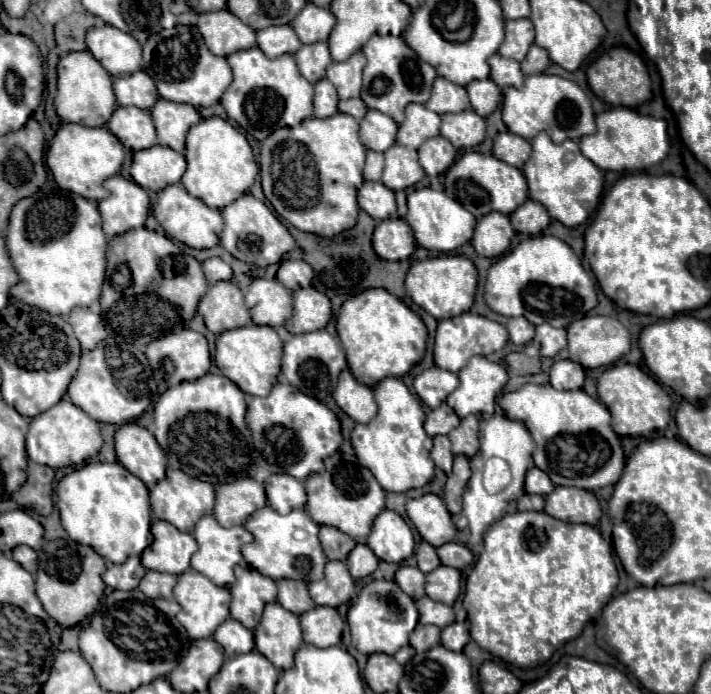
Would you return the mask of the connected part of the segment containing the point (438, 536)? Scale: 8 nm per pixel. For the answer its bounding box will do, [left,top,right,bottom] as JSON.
[406,494,456,548]

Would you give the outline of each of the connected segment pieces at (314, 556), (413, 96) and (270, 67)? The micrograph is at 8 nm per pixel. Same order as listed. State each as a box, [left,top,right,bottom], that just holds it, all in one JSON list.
[[242,506,326,582],[362,34,436,124],[220,46,314,140]]

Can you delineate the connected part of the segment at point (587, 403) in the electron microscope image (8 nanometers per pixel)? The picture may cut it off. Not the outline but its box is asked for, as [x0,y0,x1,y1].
[498,384,624,490]

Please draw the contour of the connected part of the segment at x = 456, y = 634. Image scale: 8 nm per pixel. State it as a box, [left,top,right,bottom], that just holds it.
[440,622,470,652]

